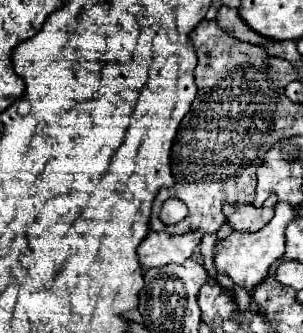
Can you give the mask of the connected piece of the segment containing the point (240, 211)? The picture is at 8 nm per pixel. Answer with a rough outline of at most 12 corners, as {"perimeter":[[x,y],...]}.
{"perimeter":[[272,194],[262,208],[226,204],[222,212],[236,232],[260,230],[268,222],[264,212],[278,198]]}

